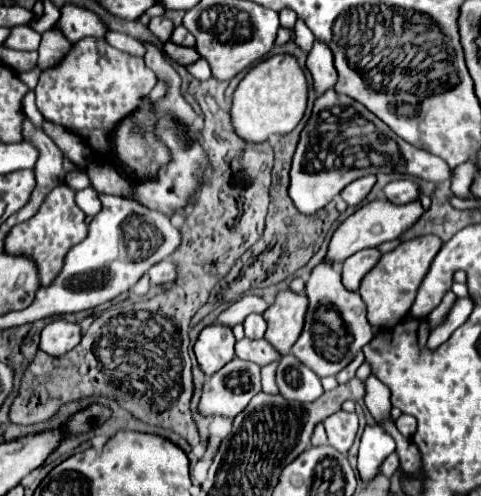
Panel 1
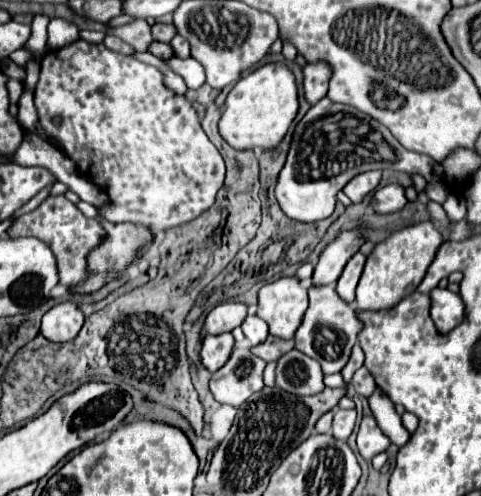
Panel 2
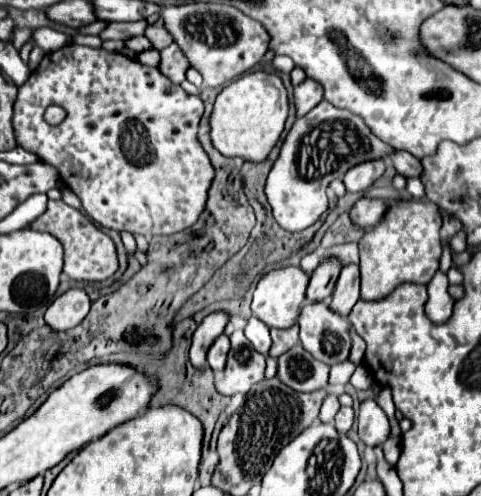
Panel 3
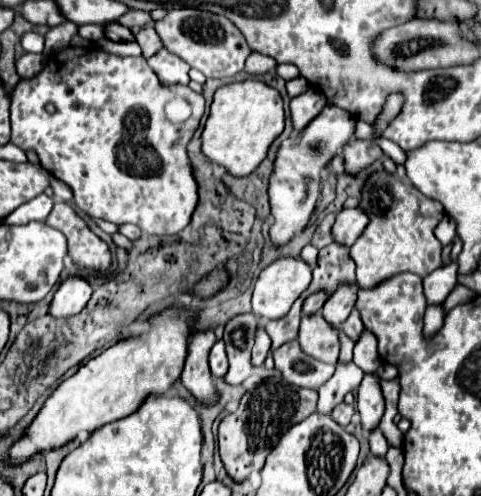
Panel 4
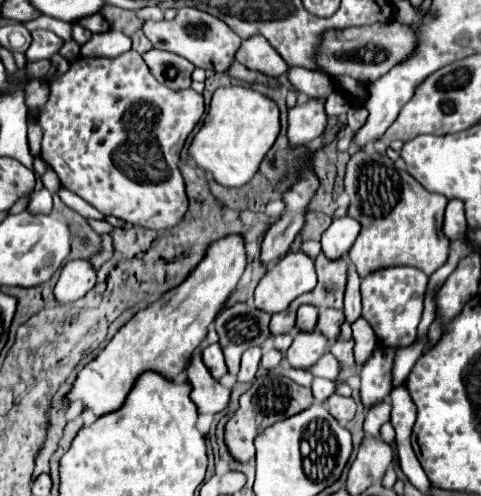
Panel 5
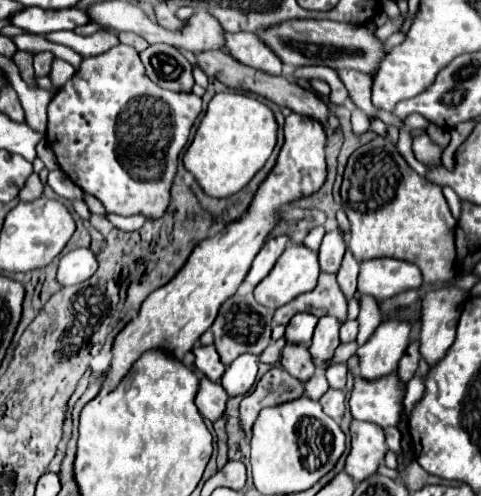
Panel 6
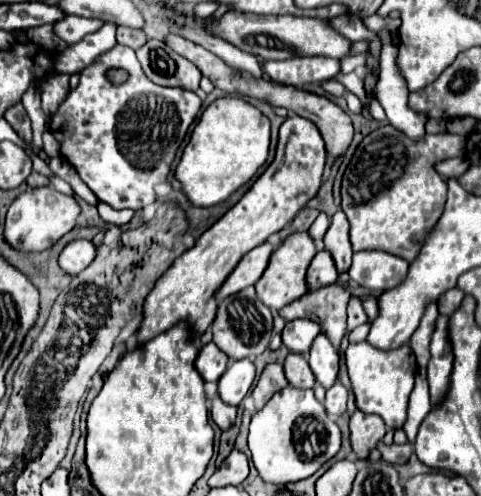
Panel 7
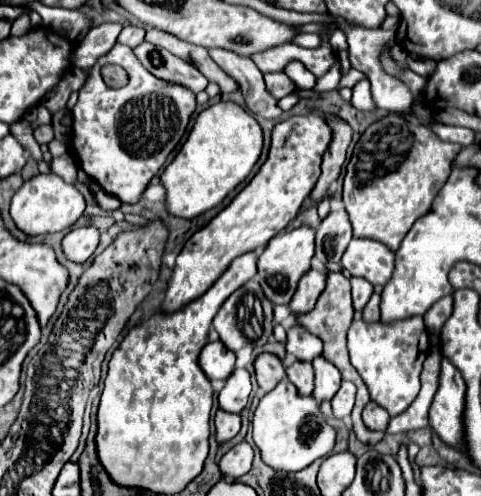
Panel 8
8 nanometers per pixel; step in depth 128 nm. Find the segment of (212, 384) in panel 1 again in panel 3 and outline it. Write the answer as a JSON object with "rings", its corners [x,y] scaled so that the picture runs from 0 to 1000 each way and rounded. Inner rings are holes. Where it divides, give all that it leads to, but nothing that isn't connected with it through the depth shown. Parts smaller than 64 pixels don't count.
{"rings":[[[491,665],[478,685],[482,702],[474,710],[466,762],[449,766],[449,786],[462,798],[516,794],[528,774],[549,766],[549,718],[516,694],[503,665]]]}

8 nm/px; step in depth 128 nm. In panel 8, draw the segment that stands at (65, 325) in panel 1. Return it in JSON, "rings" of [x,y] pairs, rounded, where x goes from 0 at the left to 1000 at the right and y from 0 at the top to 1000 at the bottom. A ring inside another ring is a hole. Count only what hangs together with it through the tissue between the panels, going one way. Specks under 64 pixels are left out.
{"rings":[[[175,456],[175,460],[158,460],[141,468],[129,484],[133,516],[158,532],[179,528],[204,496],[204,476],[208,468],[195,456]]]}

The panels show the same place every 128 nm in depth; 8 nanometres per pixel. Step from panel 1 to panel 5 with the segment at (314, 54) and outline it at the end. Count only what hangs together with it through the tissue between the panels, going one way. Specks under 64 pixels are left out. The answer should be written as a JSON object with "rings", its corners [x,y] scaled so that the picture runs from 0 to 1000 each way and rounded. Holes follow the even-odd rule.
{"rings":[[[640,198],[599,218],[599,278],[607,294],[632,294],[665,278],[678,250],[674,202],[665,198]]]}

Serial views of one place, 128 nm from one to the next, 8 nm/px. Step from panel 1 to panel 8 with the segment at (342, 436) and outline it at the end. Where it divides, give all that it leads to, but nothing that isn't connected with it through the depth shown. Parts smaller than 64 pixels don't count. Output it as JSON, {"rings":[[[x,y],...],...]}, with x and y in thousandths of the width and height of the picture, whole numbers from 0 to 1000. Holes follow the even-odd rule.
{"rings":[[[711,770],[707,786],[694,794],[690,802],[690,831],[699,843],[723,843],[732,823],[736,823],[736,798],[740,798],[740,782],[732,770]]]}

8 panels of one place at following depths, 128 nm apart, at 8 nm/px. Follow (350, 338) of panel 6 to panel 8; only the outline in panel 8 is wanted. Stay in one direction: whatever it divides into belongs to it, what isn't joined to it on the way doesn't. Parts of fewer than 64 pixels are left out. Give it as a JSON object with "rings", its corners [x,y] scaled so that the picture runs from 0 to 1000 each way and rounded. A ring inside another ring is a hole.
{"rings":[[[732,560],[732,617],[736,629],[748,629],[761,609],[773,597],[773,573],[765,573],[765,565],[748,565],[748,560]]]}

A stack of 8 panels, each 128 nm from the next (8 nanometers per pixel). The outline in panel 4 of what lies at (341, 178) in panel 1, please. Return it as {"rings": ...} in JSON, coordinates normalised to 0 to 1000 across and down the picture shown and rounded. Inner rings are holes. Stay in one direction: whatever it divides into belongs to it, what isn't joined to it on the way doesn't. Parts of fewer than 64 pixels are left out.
{"rings":[[[678,210],[653,242],[640,246],[640,258],[607,270],[582,290],[570,347],[561,351],[557,367],[557,399],[565,435],[574,440],[570,456],[561,460],[561,480],[574,492],[595,492],[620,464],[628,468],[632,456],[640,456],[644,435],[657,419],[657,403],[665,395],[665,347],[686,331],[686,323],[723,290],[736,282],[740,262],[740,238],[728,226],[715,226],[690,210]]]}

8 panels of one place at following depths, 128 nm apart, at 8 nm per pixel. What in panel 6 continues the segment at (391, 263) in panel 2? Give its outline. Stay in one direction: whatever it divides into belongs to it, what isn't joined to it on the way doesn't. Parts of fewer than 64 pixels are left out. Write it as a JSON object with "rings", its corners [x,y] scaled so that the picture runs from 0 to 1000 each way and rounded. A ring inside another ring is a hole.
{"rings":[[[782,278],[748,294],[723,323],[715,367],[711,367],[711,419],[728,444],[728,484],[723,500],[744,528],[773,520],[823,520],[865,532],[877,544],[881,573],[919,573],[948,556],[948,500],[944,500],[944,460],[948,444],[936,431],[919,379],[890,371],[869,355],[819,302],[819,290],[807,278]]]}

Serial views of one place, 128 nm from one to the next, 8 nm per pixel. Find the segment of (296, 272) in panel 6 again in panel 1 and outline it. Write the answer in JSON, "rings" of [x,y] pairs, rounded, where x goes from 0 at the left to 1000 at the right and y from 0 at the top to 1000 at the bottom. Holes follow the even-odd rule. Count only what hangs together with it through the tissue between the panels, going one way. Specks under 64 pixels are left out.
{"rings":[[[595,585],[574,597],[574,609],[549,633],[549,641],[557,649],[549,685],[582,718],[595,718],[603,710],[603,702],[611,698],[611,690],[620,685],[628,657],[632,657],[636,621],[640,621],[640,605],[632,593],[611,593],[603,585]]]}

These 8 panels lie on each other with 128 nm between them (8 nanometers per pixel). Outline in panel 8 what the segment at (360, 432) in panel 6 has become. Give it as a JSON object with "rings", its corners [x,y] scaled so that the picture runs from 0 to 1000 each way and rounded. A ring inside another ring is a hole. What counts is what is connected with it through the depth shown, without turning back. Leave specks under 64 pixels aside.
{"rings":[[[765,810],[753,831],[753,847],[765,867],[794,867],[798,871],[811,839],[807,839],[807,831],[798,831],[798,823],[782,823],[782,815]]]}

